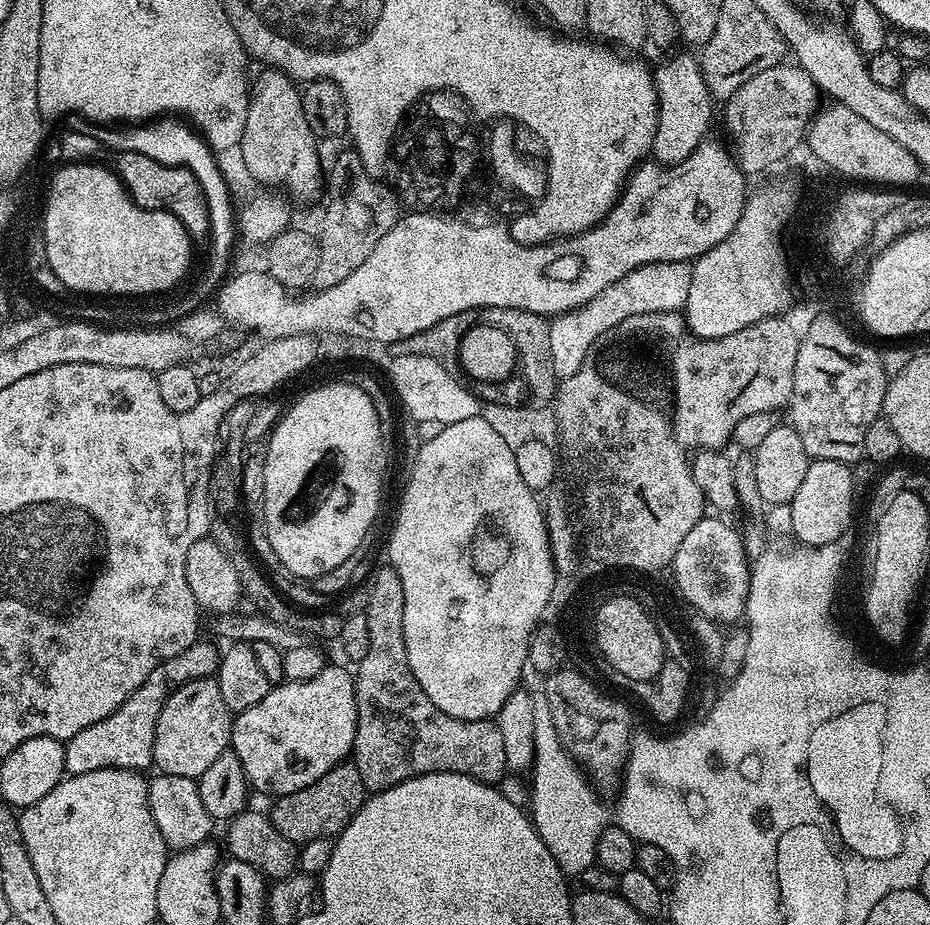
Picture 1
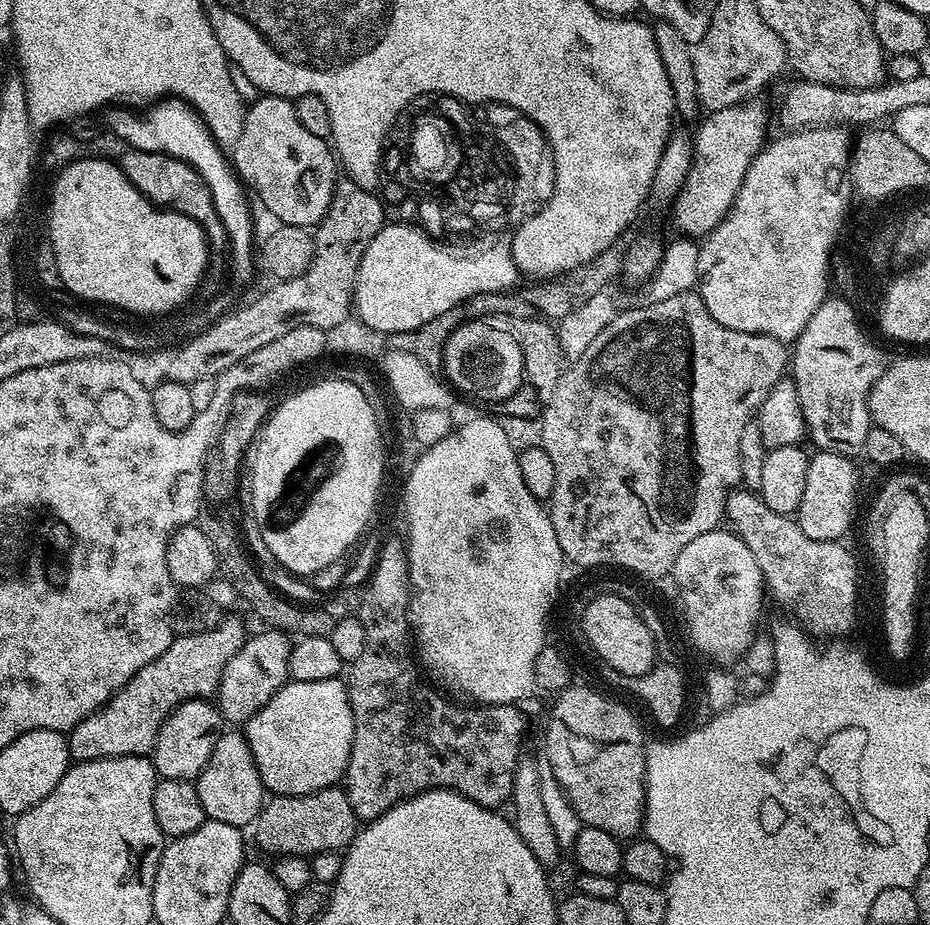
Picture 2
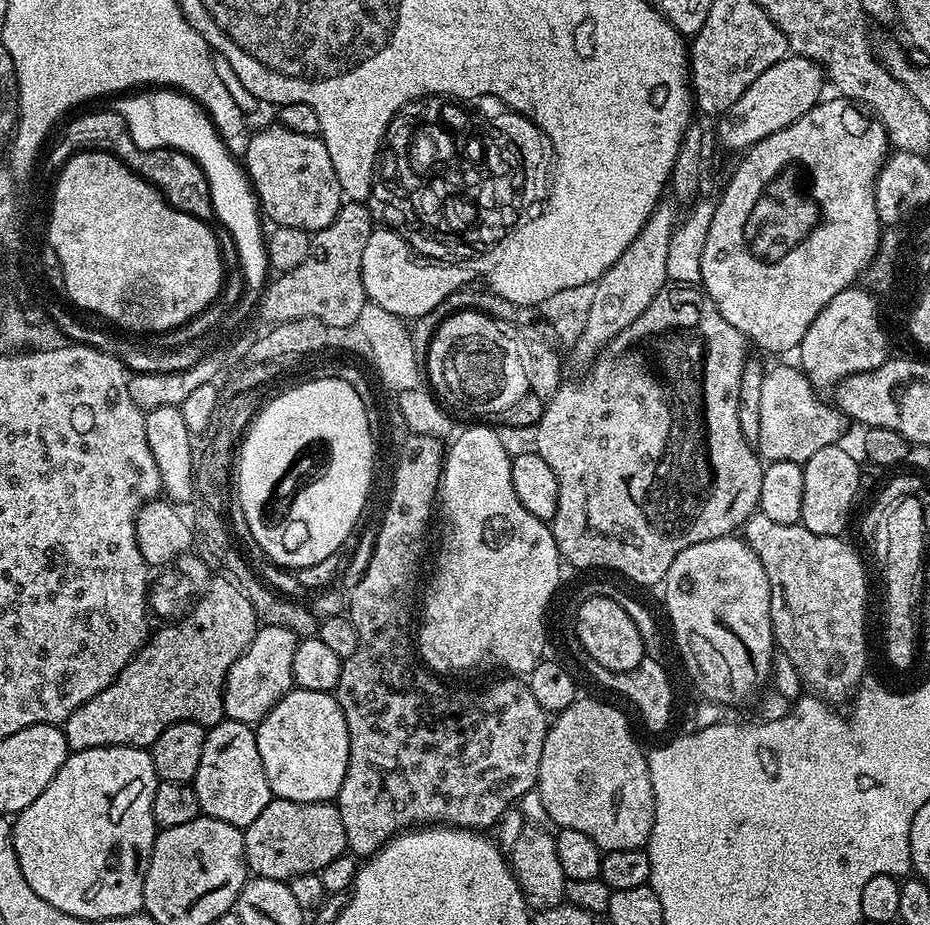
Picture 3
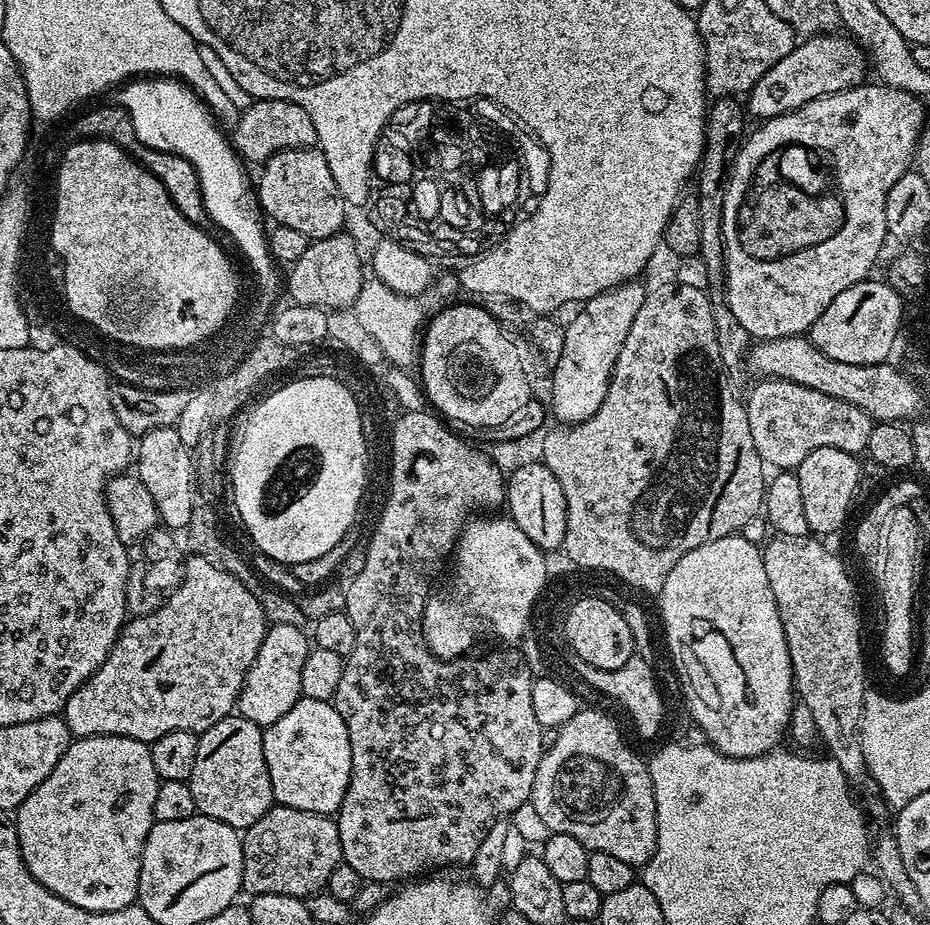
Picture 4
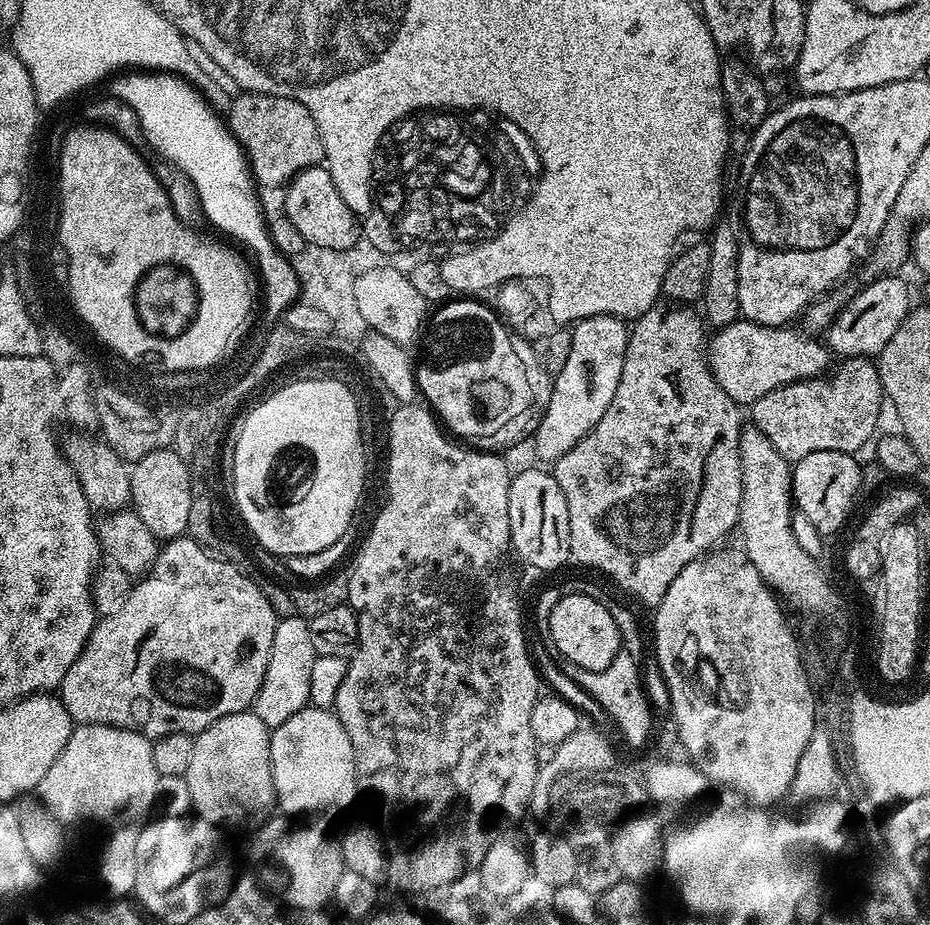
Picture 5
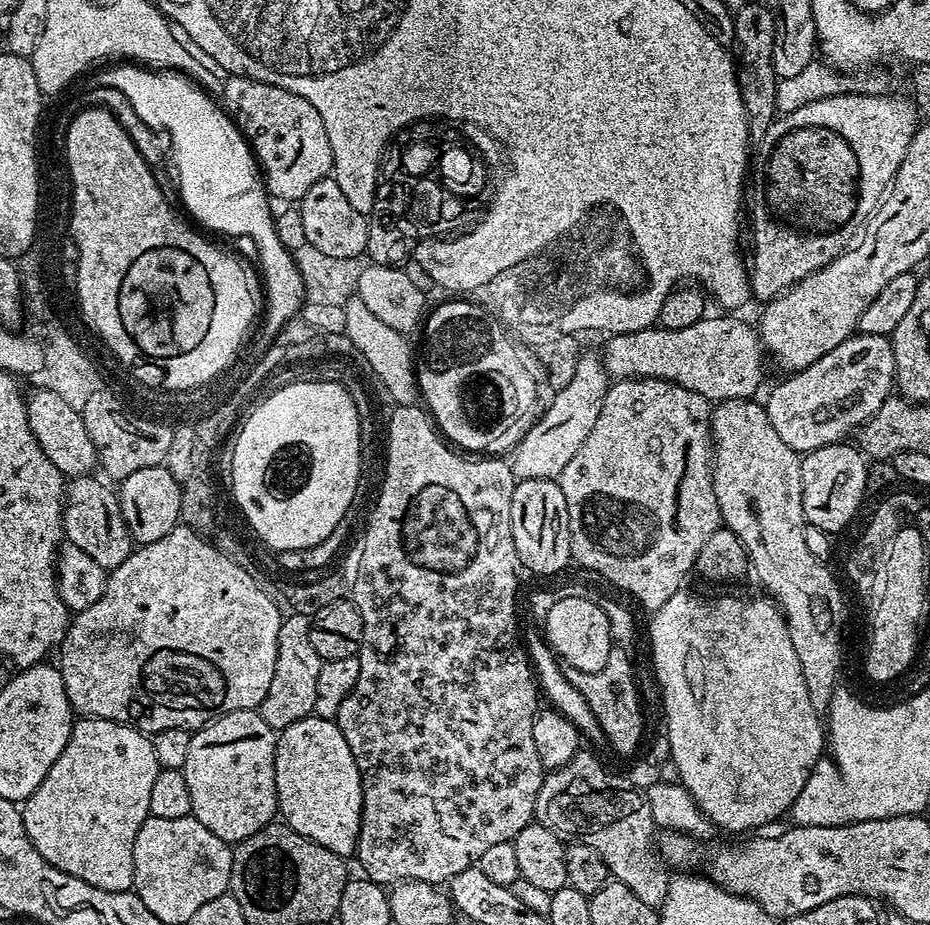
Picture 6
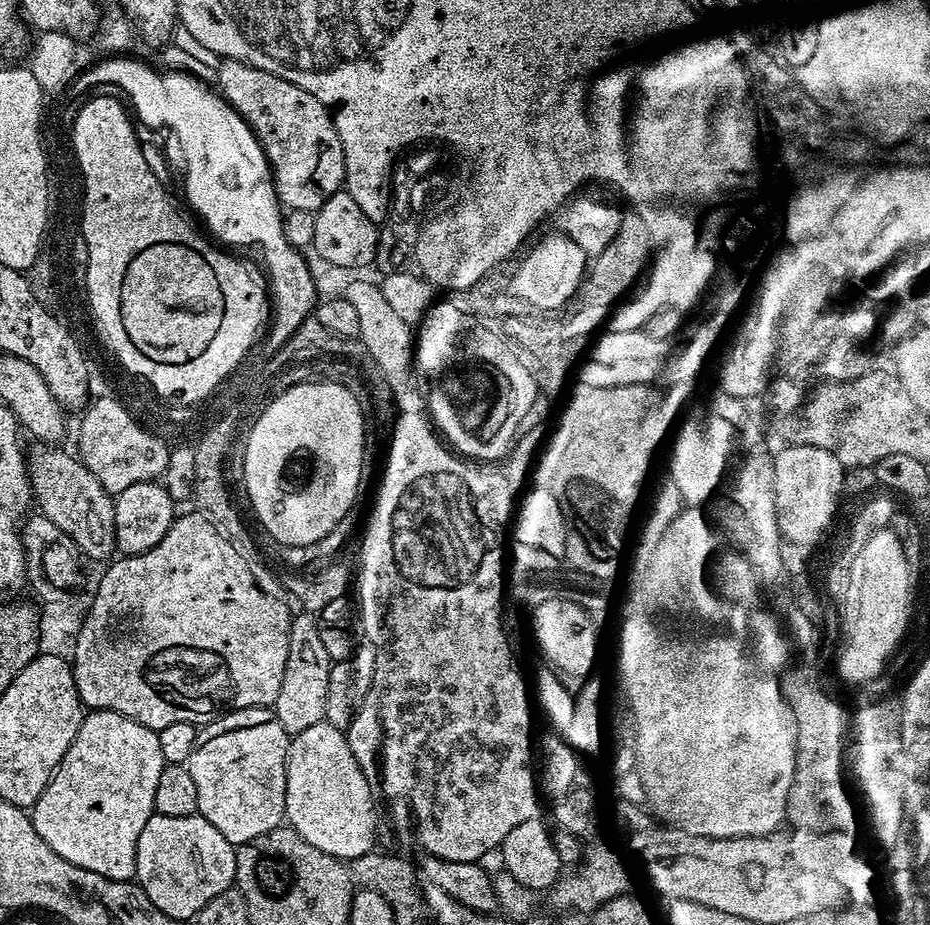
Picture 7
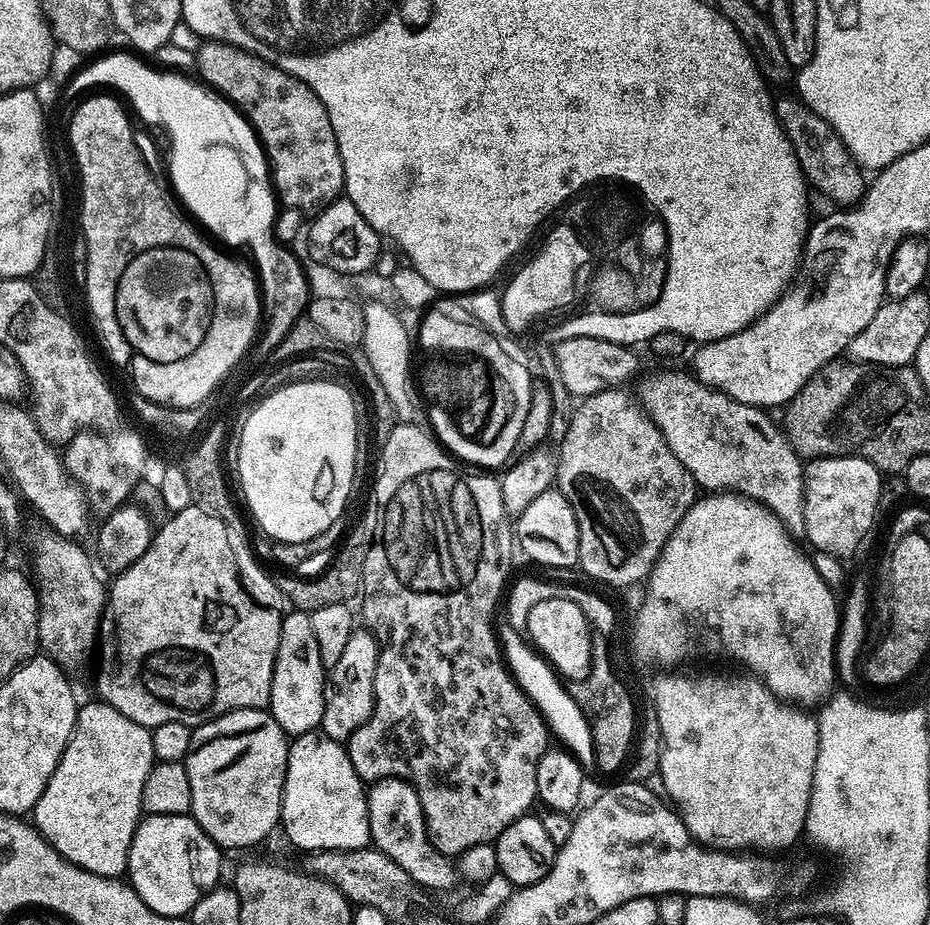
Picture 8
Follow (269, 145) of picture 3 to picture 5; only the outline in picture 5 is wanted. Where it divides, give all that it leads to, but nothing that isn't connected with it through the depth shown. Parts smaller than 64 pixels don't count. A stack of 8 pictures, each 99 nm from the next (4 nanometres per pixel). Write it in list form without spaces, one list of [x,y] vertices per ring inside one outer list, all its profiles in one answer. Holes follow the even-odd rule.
[[[317,166],[299,172],[293,180],[288,181],[282,199],[284,213],[302,234],[305,245],[347,252],[361,239],[362,228],[358,217],[352,213],[350,206],[346,206],[346,202],[342,202],[342,194],[338,194],[338,186],[334,186],[334,178],[330,178],[327,167]]]

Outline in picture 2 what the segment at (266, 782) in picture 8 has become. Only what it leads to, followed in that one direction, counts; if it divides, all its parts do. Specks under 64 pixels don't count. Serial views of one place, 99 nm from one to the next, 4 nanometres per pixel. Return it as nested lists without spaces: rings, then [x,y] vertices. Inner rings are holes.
[[[240,730],[221,731],[218,742],[214,742],[214,750],[206,766],[194,783],[198,790],[198,798],[202,801],[205,817],[226,822],[238,829],[243,829],[244,824],[251,825],[266,803],[266,789],[258,774],[254,754],[243,731]]]

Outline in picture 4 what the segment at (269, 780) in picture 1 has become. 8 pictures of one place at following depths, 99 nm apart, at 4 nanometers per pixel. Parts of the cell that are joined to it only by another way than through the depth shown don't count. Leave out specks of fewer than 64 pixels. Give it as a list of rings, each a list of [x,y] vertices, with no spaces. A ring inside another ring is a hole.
[[[301,698],[297,704],[290,706],[290,710],[286,714],[282,714],[282,718],[278,718],[278,722],[274,722],[270,727],[263,729],[264,733],[264,753],[266,754],[266,766],[270,770],[270,782],[272,783],[272,799],[276,804],[285,804],[294,810],[310,810],[314,814],[322,814],[323,816],[332,816],[339,812],[342,806],[342,798],[348,789],[350,782],[350,770],[352,769],[352,755],[350,754],[350,738],[346,730],[346,722],[338,714],[335,703],[326,700],[315,700],[314,698]]]

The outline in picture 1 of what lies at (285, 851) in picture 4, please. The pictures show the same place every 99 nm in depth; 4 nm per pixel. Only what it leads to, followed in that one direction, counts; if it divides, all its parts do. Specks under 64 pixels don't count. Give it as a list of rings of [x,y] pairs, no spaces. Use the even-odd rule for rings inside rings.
[[[345,762],[334,766],[318,782],[298,790],[294,794],[286,794],[275,801],[270,811],[270,819],[282,835],[293,844],[299,846],[314,838],[335,838],[342,829],[352,821],[352,815],[357,812],[366,799],[366,789],[360,783],[356,766]]]

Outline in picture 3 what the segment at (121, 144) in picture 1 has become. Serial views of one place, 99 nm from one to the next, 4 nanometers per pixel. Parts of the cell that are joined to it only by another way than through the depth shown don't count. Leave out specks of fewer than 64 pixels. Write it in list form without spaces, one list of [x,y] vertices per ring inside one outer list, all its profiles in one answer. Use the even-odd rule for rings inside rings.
[[[136,90],[121,95],[117,100],[120,101],[114,104],[114,111],[126,122],[130,138],[134,138],[140,148],[173,148],[175,152],[185,152],[198,162],[210,186],[210,198],[219,227],[234,234],[234,246],[238,246],[240,259],[238,270],[244,275],[244,284],[252,284],[248,304],[252,304],[252,300],[259,304],[256,288],[265,288],[270,280],[268,255],[264,249],[266,228],[260,225],[260,201],[256,199],[256,190],[243,163],[229,152],[207,112],[191,96],[179,90]]]

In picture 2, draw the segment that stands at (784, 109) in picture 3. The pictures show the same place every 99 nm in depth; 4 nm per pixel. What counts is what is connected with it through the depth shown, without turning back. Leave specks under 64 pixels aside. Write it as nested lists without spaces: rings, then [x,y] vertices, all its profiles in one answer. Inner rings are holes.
[[[749,98],[743,104],[708,112],[699,121],[700,129],[694,132],[692,142],[690,174],[670,204],[677,233],[688,238],[703,238],[726,218],[746,178],[746,170],[750,170],[750,162],[760,152],[768,132],[768,112],[758,101]]]

